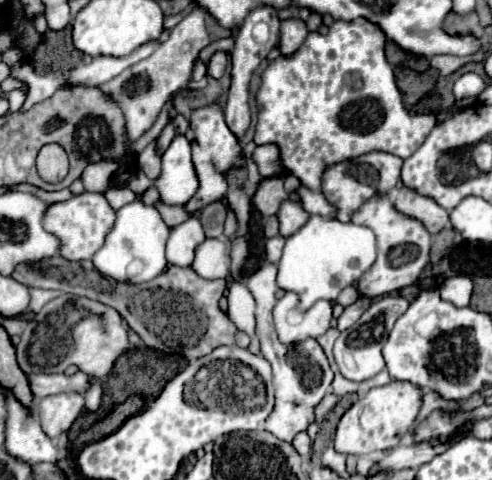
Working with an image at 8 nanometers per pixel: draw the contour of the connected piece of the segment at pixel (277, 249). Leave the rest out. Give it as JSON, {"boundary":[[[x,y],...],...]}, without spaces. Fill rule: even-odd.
{"boundary":[[[274,236],[274,238],[270,238],[270,240],[266,242],[266,258],[268,258],[268,262],[276,264],[276,262],[280,260],[284,242],[286,242],[286,238],[282,238],[282,236]]]}

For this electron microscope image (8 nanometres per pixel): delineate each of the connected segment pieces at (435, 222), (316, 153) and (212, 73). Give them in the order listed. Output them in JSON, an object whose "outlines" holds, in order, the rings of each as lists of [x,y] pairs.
{"outlines":[[[[400,188],[398,190],[394,206],[396,206],[398,212],[420,220],[432,236],[448,226],[448,212],[444,208],[440,208],[432,198],[420,196],[410,188]]],[[[360,18],[352,22],[336,20],[328,34],[310,32],[306,42],[292,56],[278,56],[262,74],[256,100],[260,104],[256,146],[276,144],[280,150],[280,168],[294,174],[306,188],[320,190],[324,172],[340,162],[358,158],[368,152],[388,152],[398,158],[408,158],[436,126],[436,116],[410,116],[402,106],[402,94],[396,86],[394,72],[384,56],[386,36],[382,30]]],[[[214,52],[210,56],[210,60],[206,62],[206,74],[210,78],[222,78],[226,72],[226,64],[228,64],[228,54],[226,52]]]]}

